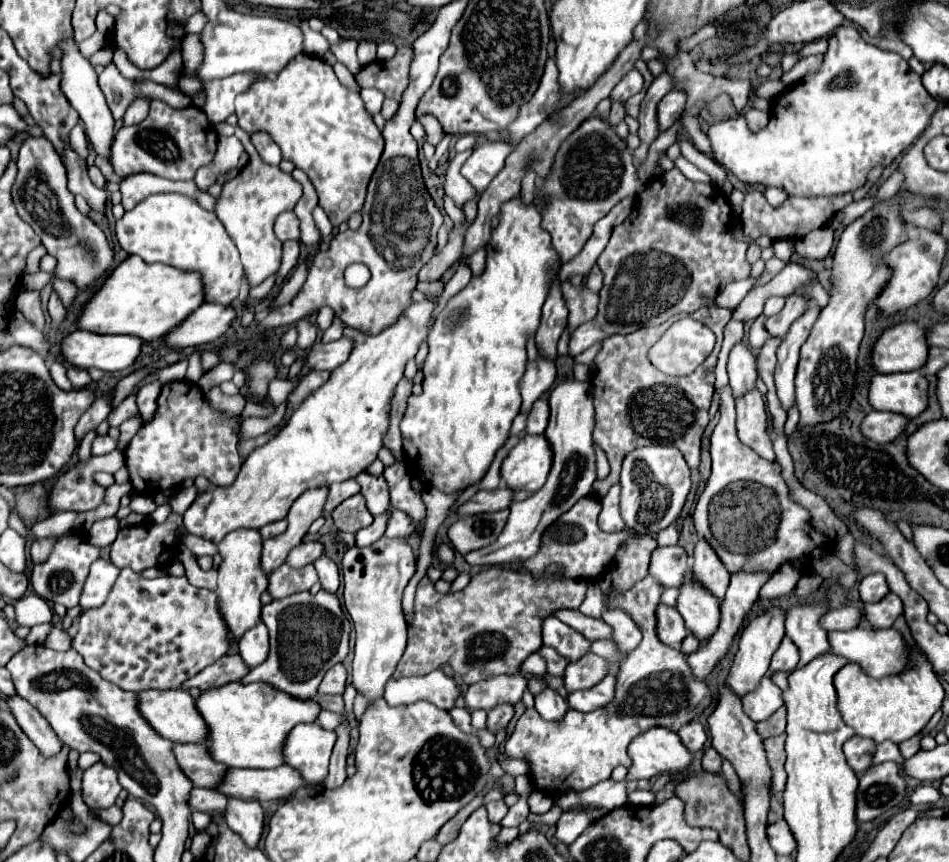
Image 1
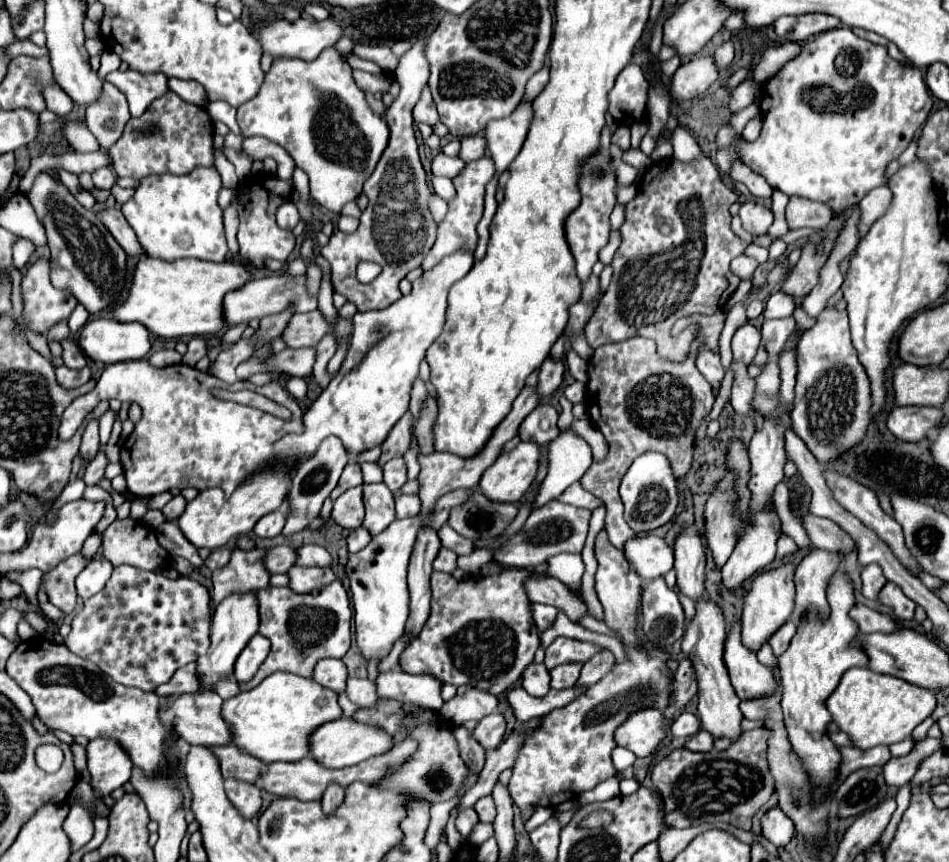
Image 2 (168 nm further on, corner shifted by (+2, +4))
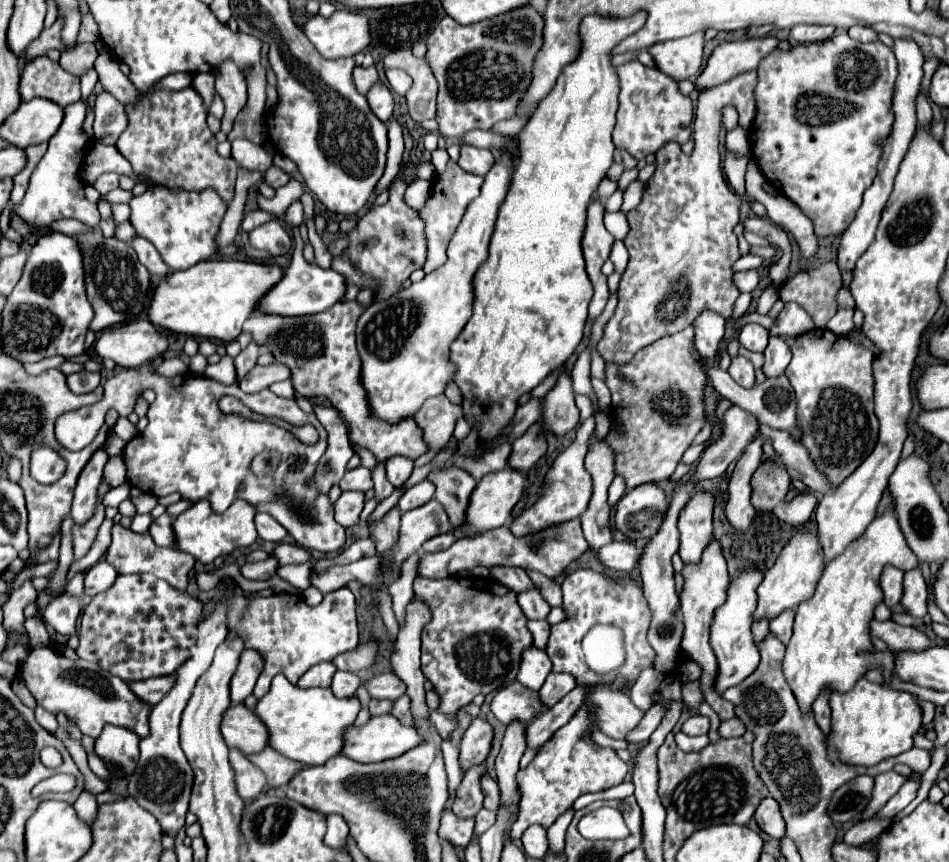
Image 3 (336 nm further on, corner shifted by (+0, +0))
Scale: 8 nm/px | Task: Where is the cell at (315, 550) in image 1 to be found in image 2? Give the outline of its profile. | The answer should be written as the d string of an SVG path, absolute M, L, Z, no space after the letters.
M283 544L283 546L275 546L275 548L269 548L263 556L263 564L267 568L267 572L271 574L283 574L287 572L293 564L295 564L295 548Z

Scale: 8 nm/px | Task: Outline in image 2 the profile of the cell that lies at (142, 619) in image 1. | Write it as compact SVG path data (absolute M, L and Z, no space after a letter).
M117 566L99 596L91 596L83 602L83 610L73 618L73 630L65 640L65 646L97 664L105 674L123 686L135 686L145 692L159 684L165 684L177 668L195 662L209 648L211 626L211 598L205 586L197 580L179 576L175 580L131 566Z

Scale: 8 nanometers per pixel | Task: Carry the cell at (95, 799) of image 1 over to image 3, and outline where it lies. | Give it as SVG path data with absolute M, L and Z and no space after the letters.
M107 724L101 736L95 740L95 754L101 758L101 762L115 766L129 778L135 770L135 762L139 760L139 736Z

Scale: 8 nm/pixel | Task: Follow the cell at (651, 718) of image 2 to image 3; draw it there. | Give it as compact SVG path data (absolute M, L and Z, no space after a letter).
M595 688L585 700L589 706L597 706L597 726L603 734L615 740L627 740L627 734L637 728L645 712L633 704L627 694L611 692L605 688Z

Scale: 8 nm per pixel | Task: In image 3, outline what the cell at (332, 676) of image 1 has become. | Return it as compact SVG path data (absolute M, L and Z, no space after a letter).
M321 662L315 664L313 668L309 668L297 682L299 688L313 688L313 686L323 686L329 688L333 682L333 674L337 672L333 662Z

